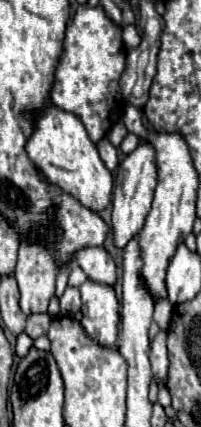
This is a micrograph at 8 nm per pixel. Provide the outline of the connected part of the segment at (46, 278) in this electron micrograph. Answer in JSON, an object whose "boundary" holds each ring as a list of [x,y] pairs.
{"boundary":[[[20,244],[16,282],[20,288],[20,308],[26,316],[48,314],[48,304],[56,288],[56,264],[48,258],[44,246]]]}

